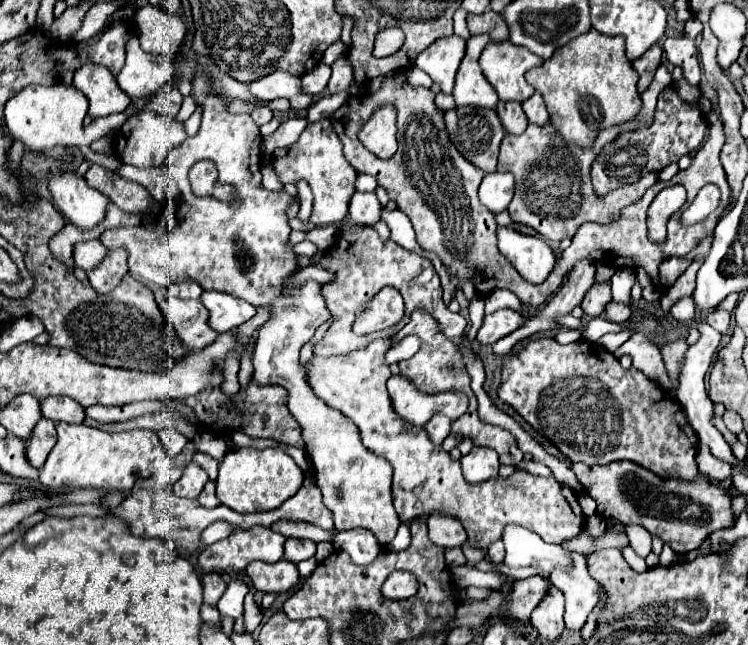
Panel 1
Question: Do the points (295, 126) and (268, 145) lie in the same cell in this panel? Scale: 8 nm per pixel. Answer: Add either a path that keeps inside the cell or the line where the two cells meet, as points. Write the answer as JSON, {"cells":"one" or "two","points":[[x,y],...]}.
{"cells":"one","points":[[282,139]]}

